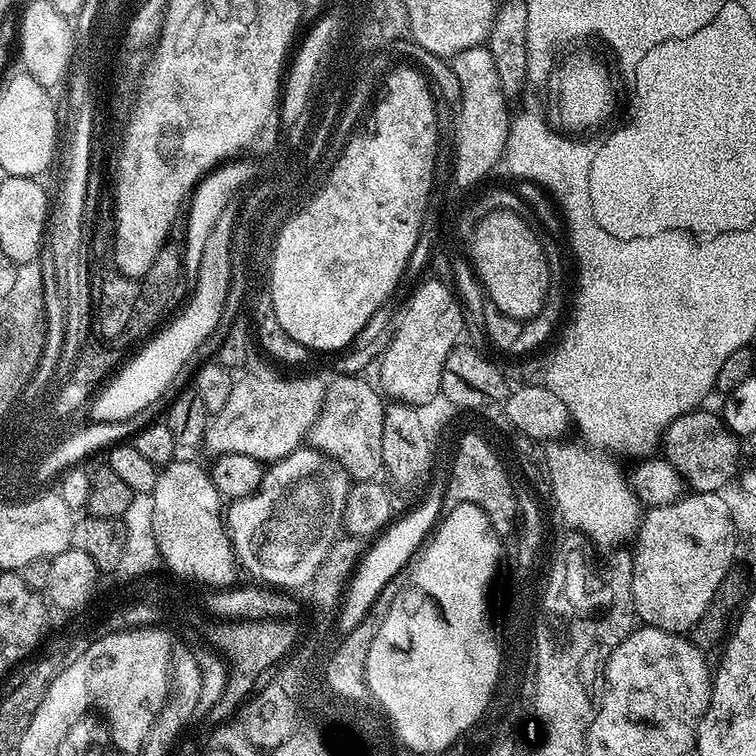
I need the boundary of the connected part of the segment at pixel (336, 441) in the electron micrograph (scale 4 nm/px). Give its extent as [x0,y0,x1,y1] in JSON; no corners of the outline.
[310,375,386,481]

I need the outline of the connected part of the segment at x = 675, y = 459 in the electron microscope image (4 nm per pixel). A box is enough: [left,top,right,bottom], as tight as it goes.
[662,411,741,492]

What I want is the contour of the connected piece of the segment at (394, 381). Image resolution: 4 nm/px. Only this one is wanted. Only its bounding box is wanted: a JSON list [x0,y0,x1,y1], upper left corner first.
[379,280,465,405]

